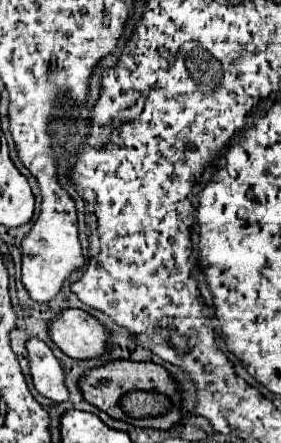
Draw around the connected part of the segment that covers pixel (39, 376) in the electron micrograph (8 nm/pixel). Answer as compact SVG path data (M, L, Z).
M36 337L28 339L26 349L30 357L30 373L34 387L52 401L68 401L66 375L62 371L60 359L52 353L52 349Z

